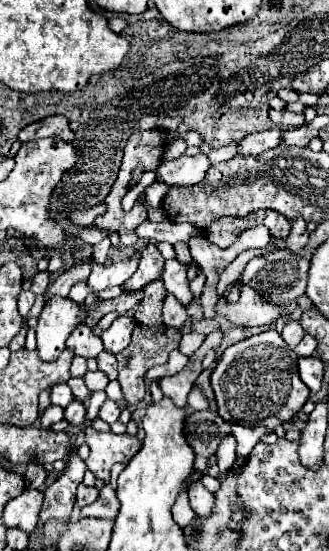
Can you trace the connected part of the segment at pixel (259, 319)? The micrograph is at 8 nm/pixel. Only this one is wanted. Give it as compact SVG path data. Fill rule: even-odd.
M247 285L241 289L241 297L237 303L217 301L215 311L237 327L263 327L273 325L279 317L283 317L285 321L289 319L287 311L267 303L263 297L259 297L259 293L255 293Z

